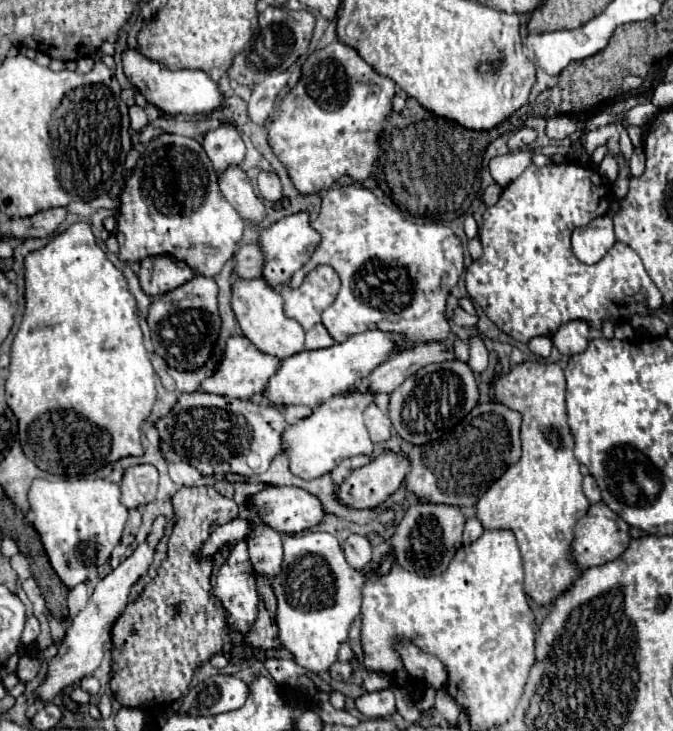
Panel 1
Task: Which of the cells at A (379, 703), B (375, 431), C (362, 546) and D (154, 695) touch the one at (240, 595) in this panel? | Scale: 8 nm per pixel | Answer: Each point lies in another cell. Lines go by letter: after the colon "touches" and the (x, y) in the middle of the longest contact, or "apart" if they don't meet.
A: apart
B: apart
C: apart
D: touches (227, 612)

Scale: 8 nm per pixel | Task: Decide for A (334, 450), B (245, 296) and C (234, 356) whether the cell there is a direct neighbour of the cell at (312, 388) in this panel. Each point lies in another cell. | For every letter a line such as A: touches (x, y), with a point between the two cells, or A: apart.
A: touches (332, 396)
B: touches (293, 354)
C: touches (270, 377)

